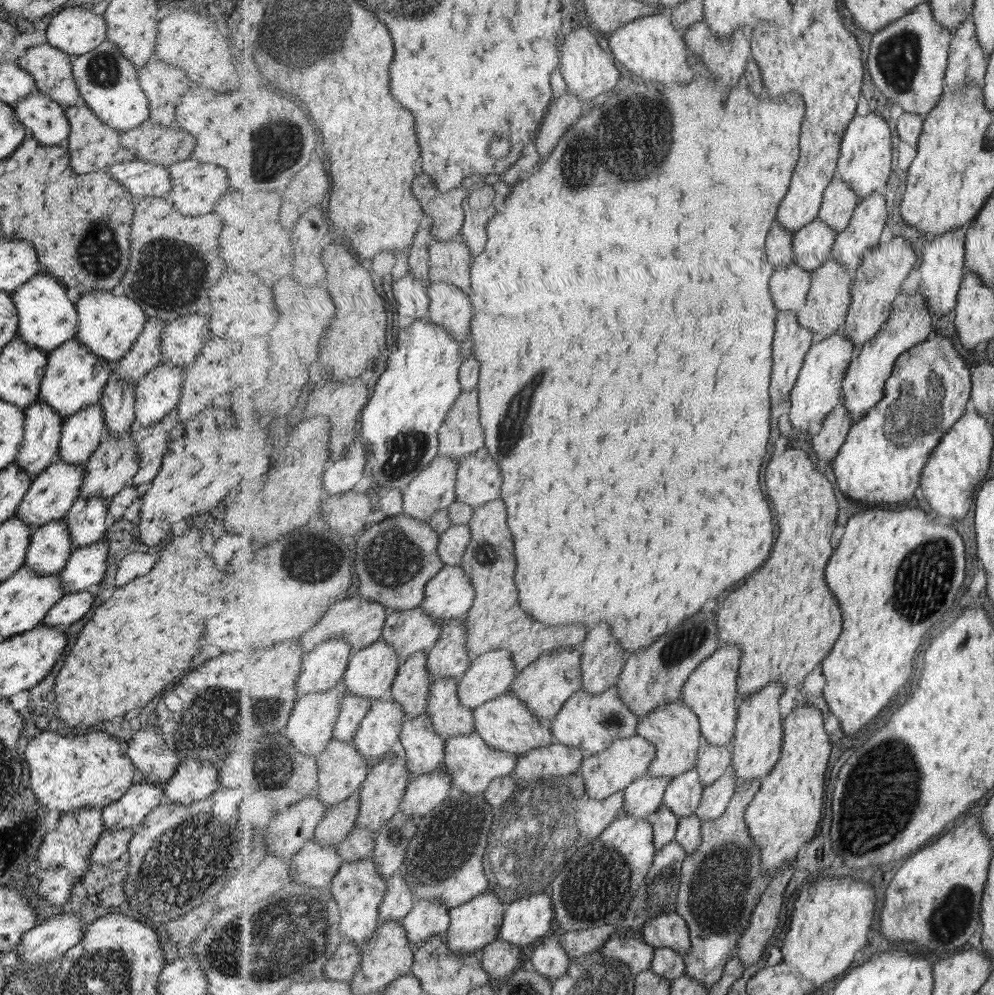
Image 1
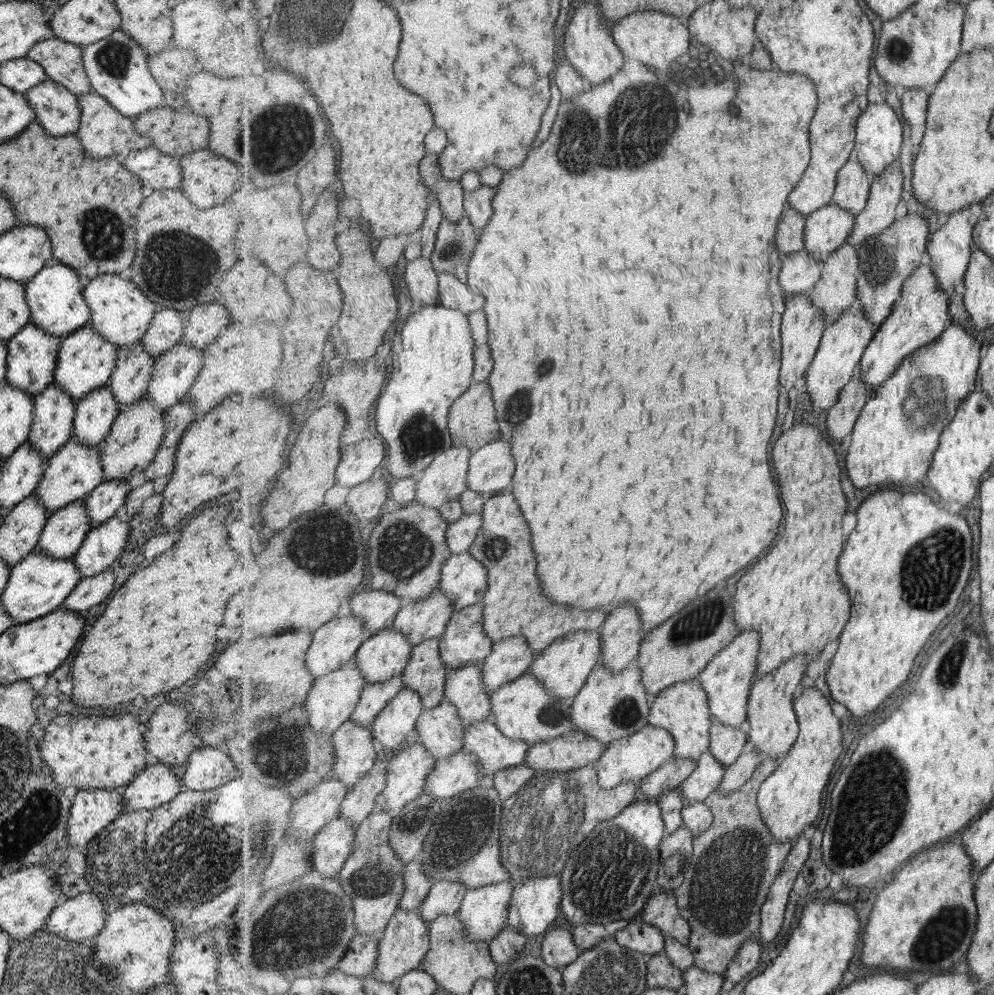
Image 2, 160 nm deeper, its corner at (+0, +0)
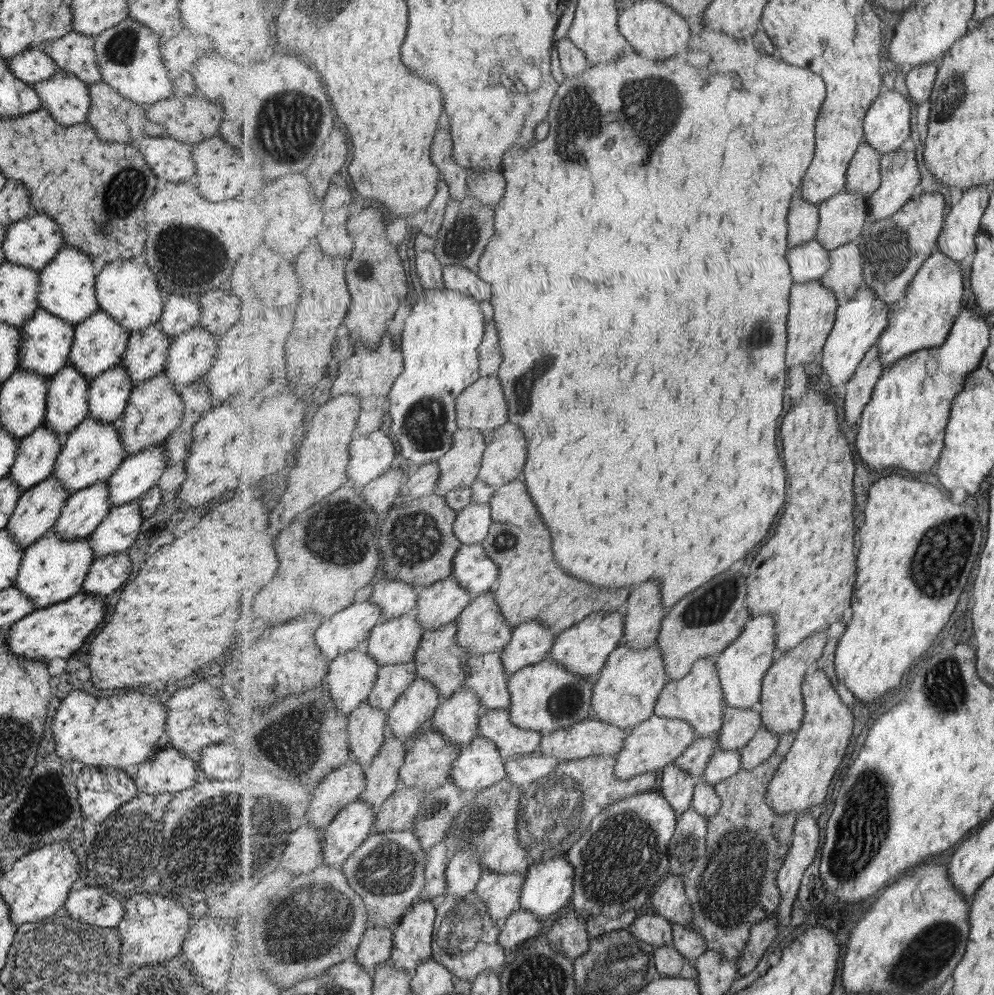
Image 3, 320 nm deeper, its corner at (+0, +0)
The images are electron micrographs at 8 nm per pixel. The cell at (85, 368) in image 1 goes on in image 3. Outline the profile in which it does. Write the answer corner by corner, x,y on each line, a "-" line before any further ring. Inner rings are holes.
97,310
91,316
87,316
74,326
73,340
71,341
67,365
75,367
84,374
85,380
89,382
107,370
110,366
120,363
124,353
129,332
127,332
117,321
107,316
103,310

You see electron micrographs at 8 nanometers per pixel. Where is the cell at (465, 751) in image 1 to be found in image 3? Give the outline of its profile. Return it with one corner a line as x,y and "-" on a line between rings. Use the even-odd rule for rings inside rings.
510,708
485,710
480,719
478,737
493,740
505,762
539,750
541,732
515,726

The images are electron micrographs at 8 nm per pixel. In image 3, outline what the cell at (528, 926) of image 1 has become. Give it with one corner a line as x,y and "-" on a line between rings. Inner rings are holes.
567,854
554,857
531,864
522,890
522,908
540,917
559,912
574,896
576,868
569,864

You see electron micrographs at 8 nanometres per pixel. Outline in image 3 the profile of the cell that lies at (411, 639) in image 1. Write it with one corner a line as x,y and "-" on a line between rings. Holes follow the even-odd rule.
451,575
435,584
419,589
415,612
424,630
436,629
458,620
458,616
472,603
472,594

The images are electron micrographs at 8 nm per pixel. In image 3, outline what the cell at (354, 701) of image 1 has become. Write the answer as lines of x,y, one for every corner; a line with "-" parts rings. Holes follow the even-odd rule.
415,660
380,667
380,677
370,694
369,701
374,707
388,711
395,706
397,699
418,677

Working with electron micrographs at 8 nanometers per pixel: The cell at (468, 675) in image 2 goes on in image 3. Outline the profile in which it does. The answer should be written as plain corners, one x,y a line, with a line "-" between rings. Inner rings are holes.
502,652
469,658
468,678
463,687
473,689
479,696
484,710
507,709
512,706
508,676

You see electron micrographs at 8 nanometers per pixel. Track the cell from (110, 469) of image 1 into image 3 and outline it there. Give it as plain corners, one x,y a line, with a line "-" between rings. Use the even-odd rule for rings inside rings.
163,371
132,388
128,402
125,403
124,412
119,419
119,425
117,425
122,440
124,458
137,454
140,450
150,446
163,444
178,428
182,414
183,401
180,391
173,388
169,377

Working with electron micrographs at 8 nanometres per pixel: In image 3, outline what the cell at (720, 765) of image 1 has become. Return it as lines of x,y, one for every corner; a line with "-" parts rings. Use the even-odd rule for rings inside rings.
729,705
724,711
723,729
719,736
720,750
742,752
763,726
761,710

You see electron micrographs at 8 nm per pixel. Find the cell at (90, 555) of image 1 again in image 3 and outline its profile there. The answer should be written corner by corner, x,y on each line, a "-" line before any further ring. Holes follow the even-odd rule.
136,499
111,507
88,536
94,558
125,552
135,540
142,520

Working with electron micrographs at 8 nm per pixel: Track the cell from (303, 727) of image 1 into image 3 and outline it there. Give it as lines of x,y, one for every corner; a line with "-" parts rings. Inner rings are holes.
365,648
347,651
332,661
330,673
326,676
324,684
332,692
333,700
341,712
350,715
363,702
369,700
370,694
379,680
380,667
377,659
367,653

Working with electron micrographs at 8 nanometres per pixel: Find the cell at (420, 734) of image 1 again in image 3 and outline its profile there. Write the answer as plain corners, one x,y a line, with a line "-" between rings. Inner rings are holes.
460,687
449,698
443,698
429,727
443,734
449,744
469,745
479,735
481,714
480,696
467,687

